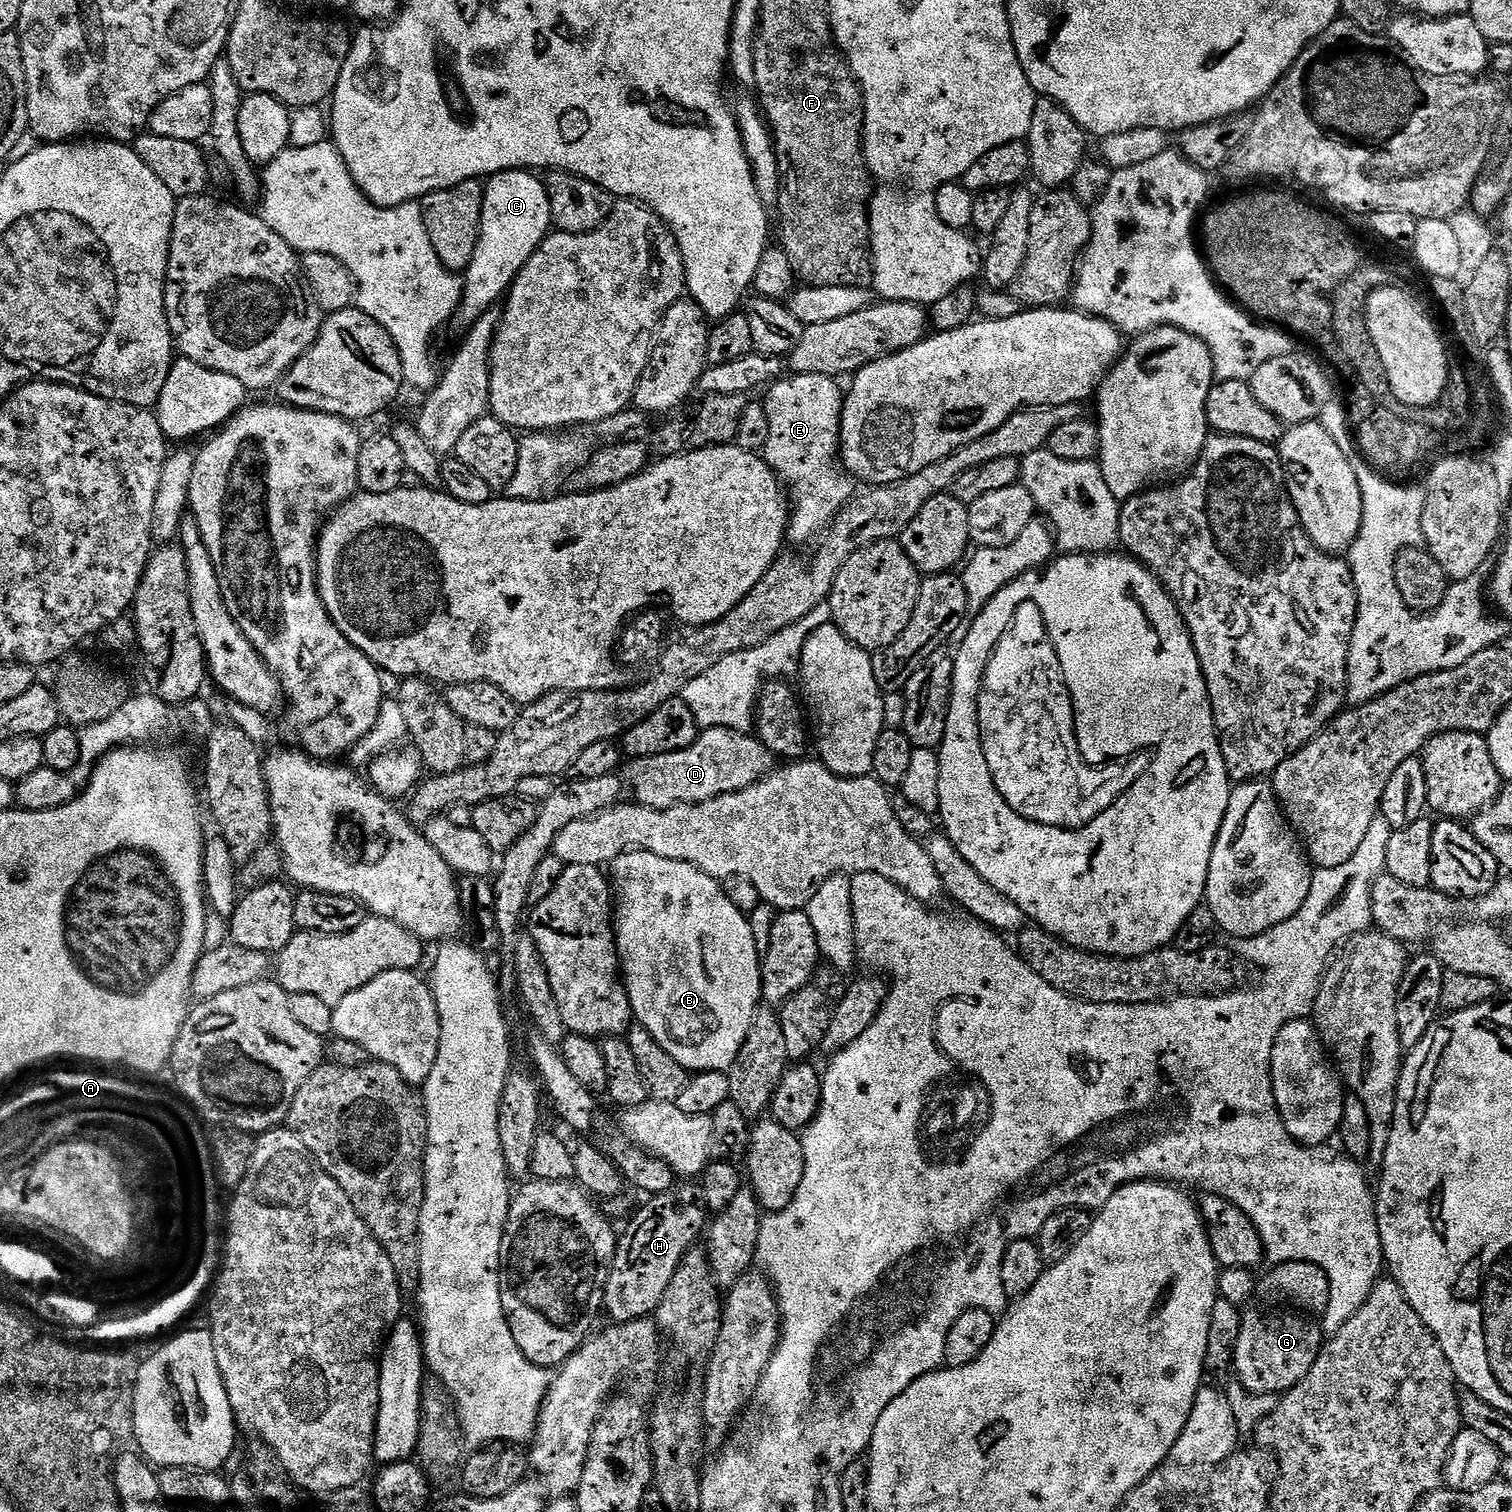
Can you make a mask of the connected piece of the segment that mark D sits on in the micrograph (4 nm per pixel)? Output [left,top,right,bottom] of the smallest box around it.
[632,728,774,808]

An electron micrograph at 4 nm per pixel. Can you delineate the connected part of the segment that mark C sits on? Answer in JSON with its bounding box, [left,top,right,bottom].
[458,170,553,322]

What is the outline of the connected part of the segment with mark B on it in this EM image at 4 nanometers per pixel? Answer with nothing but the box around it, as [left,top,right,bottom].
[614,850,764,1073]

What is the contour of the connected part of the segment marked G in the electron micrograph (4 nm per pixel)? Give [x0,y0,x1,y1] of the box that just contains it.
[1234,1310,1324,1394]

